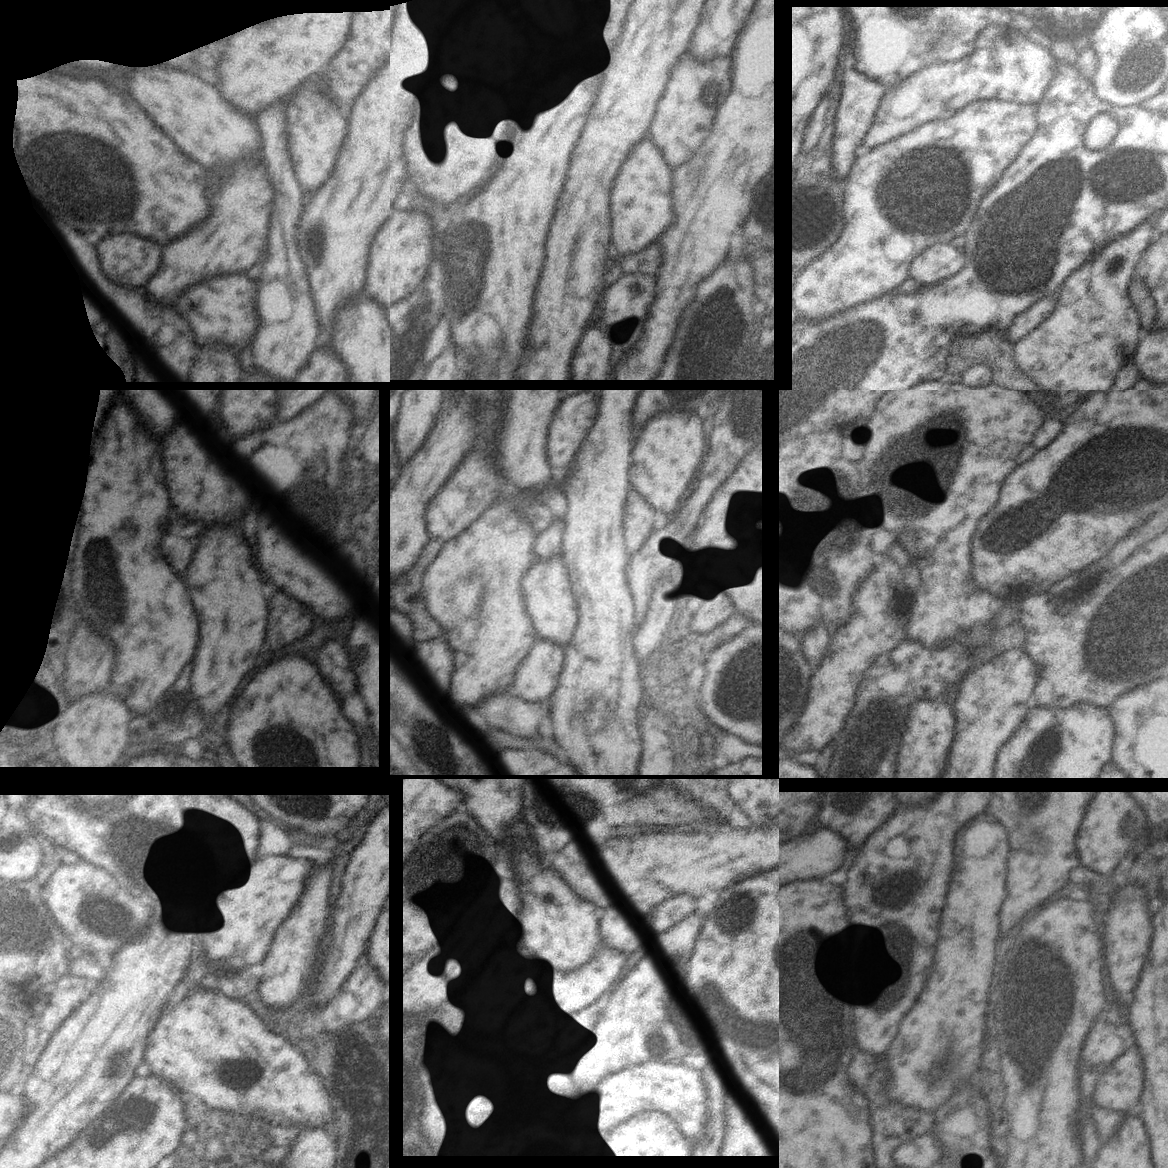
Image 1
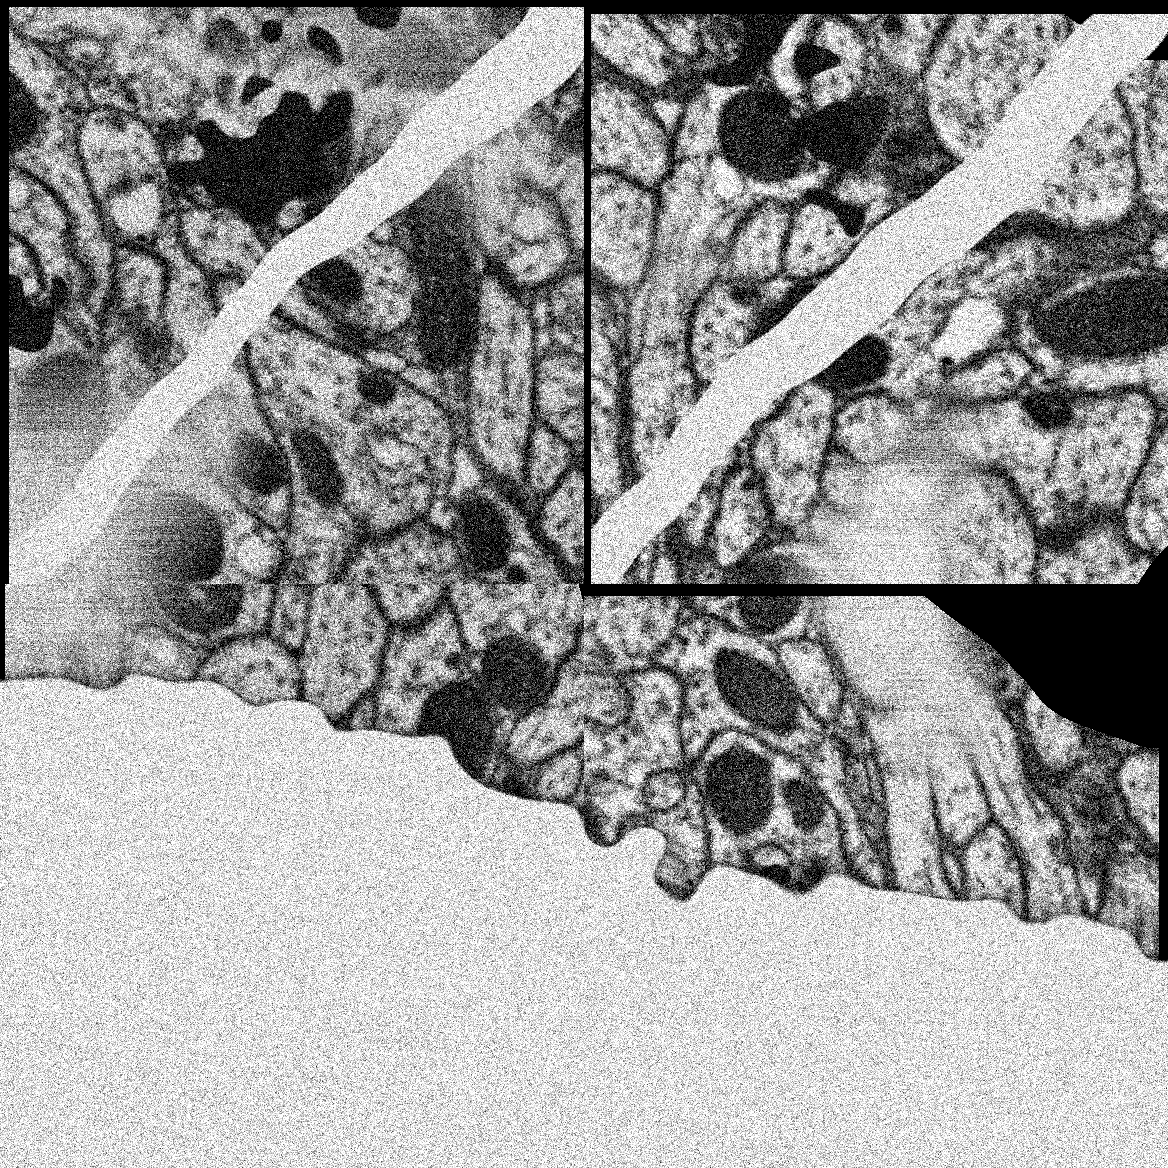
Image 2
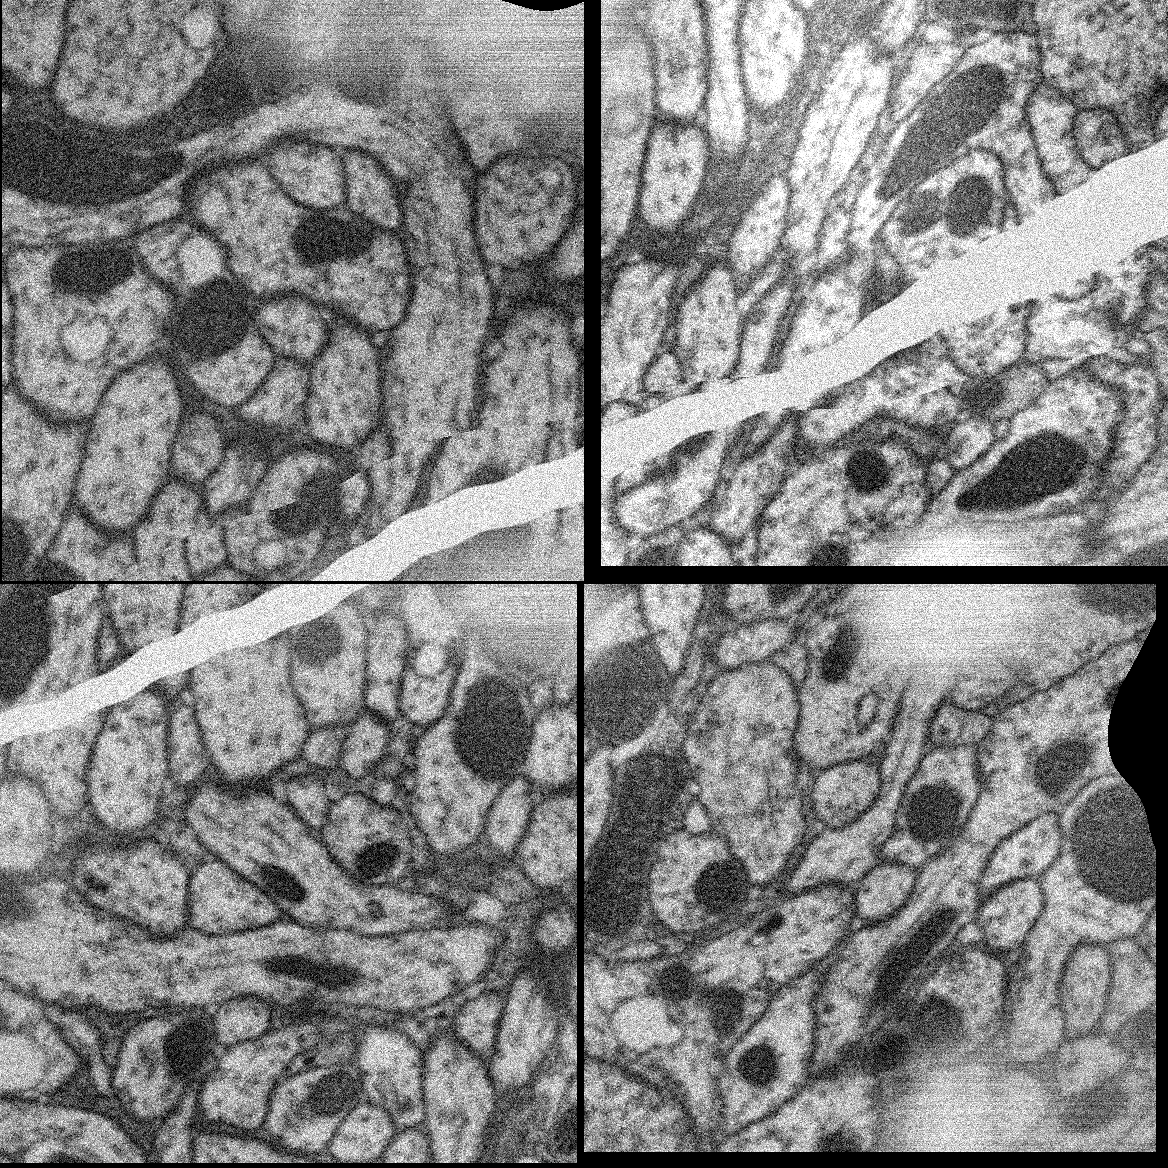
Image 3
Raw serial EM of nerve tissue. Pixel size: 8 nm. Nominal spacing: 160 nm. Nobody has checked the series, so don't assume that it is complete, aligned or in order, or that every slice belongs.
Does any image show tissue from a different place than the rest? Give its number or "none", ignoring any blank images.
none

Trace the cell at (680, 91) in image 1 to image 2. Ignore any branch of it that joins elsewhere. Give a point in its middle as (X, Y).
(962, 806)

